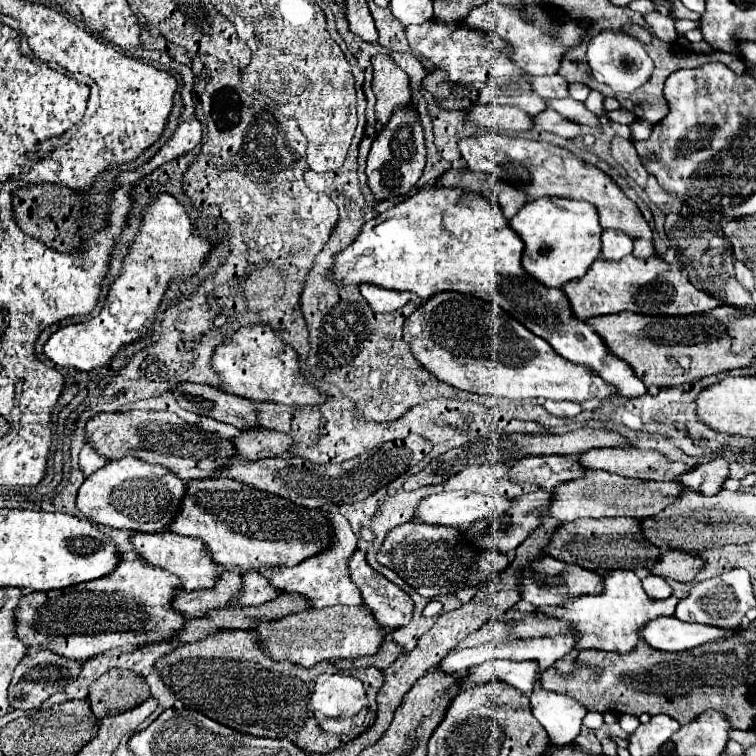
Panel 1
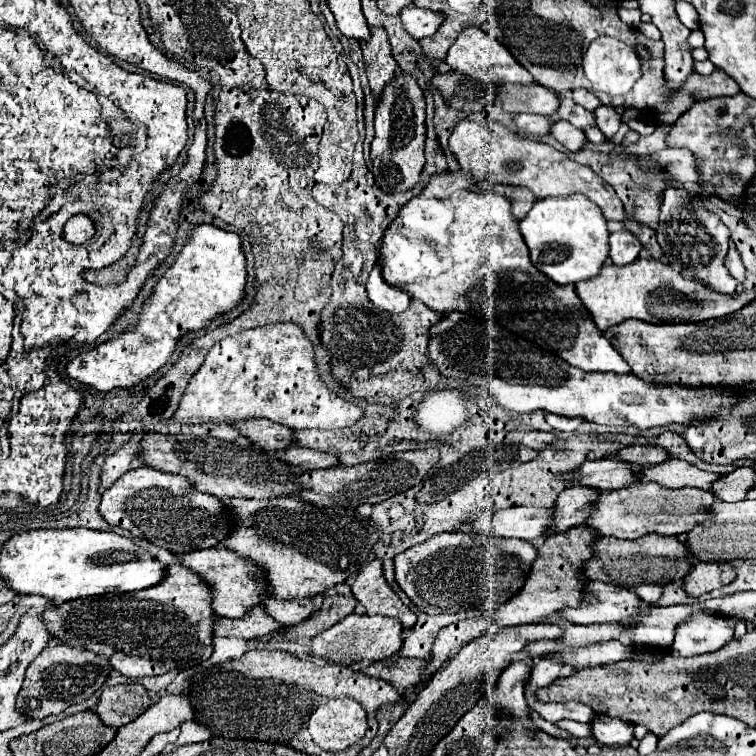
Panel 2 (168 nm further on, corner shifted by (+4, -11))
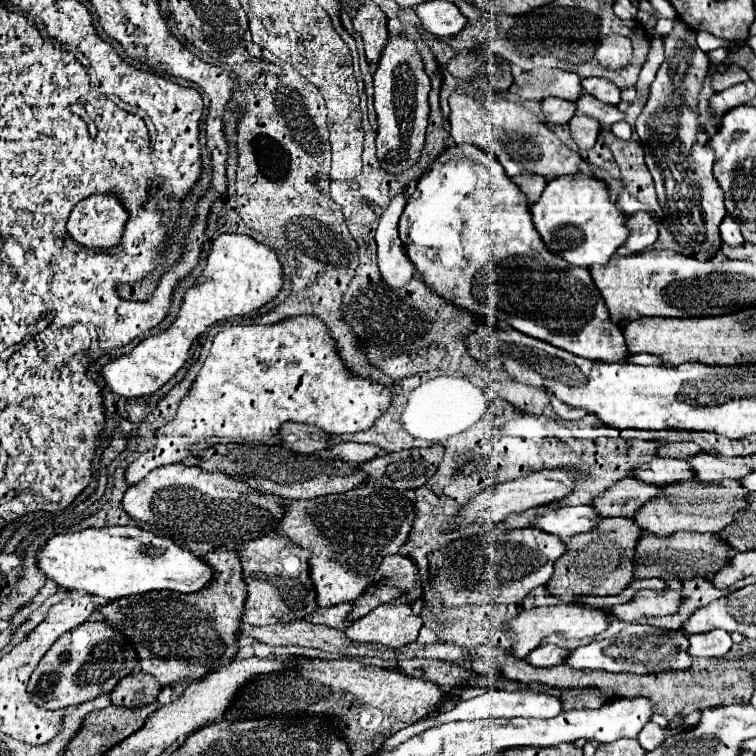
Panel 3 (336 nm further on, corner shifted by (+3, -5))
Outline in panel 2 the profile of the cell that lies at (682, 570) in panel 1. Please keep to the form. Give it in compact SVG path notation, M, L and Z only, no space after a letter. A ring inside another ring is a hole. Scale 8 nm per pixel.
M696 562L688 576L682 580L684 592L692 598L706 594L710 590L722 588L734 580L734 570L728 564L714 564L714 562Z

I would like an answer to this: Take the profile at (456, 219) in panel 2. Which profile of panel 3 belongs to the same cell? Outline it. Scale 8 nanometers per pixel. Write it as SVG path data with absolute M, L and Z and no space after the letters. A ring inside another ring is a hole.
M461 144L461 146L451 146L451 148L445 148L431 164L429 168L425 170L425 174L419 178L413 194L407 198L407 206L403 210L403 216L401 216L401 222L399 222L399 238L403 240L405 248L407 248L407 256L411 258L411 262L415 264L417 272L421 274L423 282L435 290L435 294L439 294L441 298L445 298L447 302L451 302L453 306L459 306L467 312L473 312L477 316L491 316L499 322L505 322L509 324L511 328L527 334L527 336L535 336L539 340L545 340L549 342L551 346L557 346L557 348L563 348L571 354L577 354L581 358L587 358L587 360L601 360L601 362L627 362L627 346L625 346L625 340L623 340L623 334L621 334L621 328L615 326L609 318L609 310L589 274L589 270L585 266L573 266L569 262L565 262L559 254L551 252L545 244L543 244L543 238L541 234L535 230L533 226L533 218L531 218L531 210L529 210L529 202L527 202L527 196L521 192L521 188L505 174L503 166L499 164L497 158L491 158L491 154L485 154L479 146L473 146L473 144Z

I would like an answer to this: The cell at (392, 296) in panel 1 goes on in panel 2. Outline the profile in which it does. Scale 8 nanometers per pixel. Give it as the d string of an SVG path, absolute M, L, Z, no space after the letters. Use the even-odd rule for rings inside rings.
M374 266L374 270L370 272L368 284L366 284L366 292L368 292L368 300L376 308L386 310L390 314L400 314L410 304L410 296L406 296L406 292L398 292L398 288L390 288L382 280L382 276L378 272L378 266Z

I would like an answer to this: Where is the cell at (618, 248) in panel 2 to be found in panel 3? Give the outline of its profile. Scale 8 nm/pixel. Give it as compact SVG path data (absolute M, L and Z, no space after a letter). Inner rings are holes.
M635 212L627 218L627 228L631 230L625 246L631 254L643 252L645 248L651 248L655 240L659 238L657 220L649 212Z

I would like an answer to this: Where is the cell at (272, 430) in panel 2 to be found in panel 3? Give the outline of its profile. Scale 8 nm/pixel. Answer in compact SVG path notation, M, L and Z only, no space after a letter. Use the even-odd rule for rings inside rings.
M287 422L287 426L283 426L283 430L279 432L279 438L281 438L283 446L287 446L299 454L315 454L321 450L329 450L329 446L331 446L329 434L311 424Z

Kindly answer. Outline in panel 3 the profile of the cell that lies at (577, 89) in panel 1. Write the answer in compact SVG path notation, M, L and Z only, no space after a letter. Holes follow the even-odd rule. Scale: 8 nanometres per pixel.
M585 78L583 88L587 90L587 94L593 94L595 98L599 98L599 100L603 100L607 104L613 104L613 106L617 106L619 100L621 100L619 98L621 90L613 82L609 82L605 78Z

